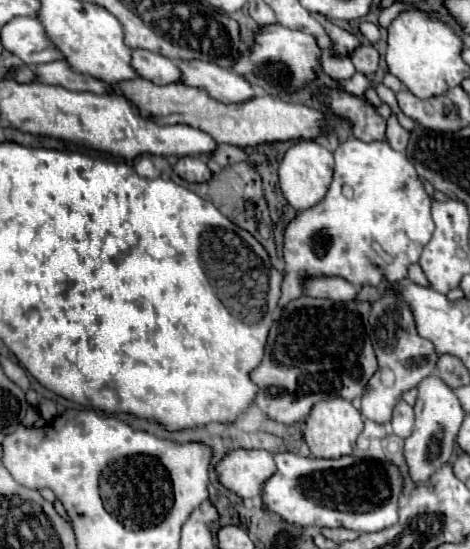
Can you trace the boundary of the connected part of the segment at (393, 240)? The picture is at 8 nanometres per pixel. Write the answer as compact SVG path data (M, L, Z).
M348 138L344 144L338 146L338 150L334 152L334 160L336 160L336 166L334 166L334 180L330 184L330 190L326 194L326 198L316 204L314 208L310 210L304 210L300 212L292 222L290 226L286 228L286 234L284 234L284 260L286 260L286 278L282 282L282 298L280 298L280 306L288 304L290 300L302 296L302 278L304 276L342 276L346 278L348 282L352 282L354 286L362 286L362 284L378 284L382 276L386 276L390 282L396 282L396 280L402 280L406 278L406 272L408 272L408 266L412 262L418 262L420 254L422 254L422 248L428 244L428 240L432 238L432 232L434 232L434 222L432 222L432 216L430 216L430 196L424 192L424 186L422 186L422 180L418 178L414 166L408 162L408 158L404 156L404 152L396 152L388 146L388 142L362 142L358 138Z

